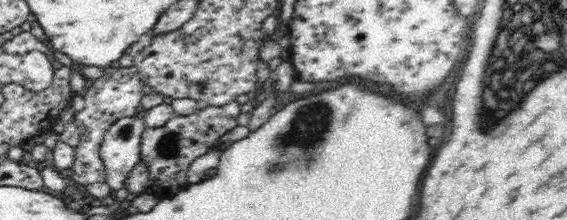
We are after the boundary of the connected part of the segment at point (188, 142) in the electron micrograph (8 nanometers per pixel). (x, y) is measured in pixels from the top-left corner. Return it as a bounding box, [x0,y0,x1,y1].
[140,100,241,200]

